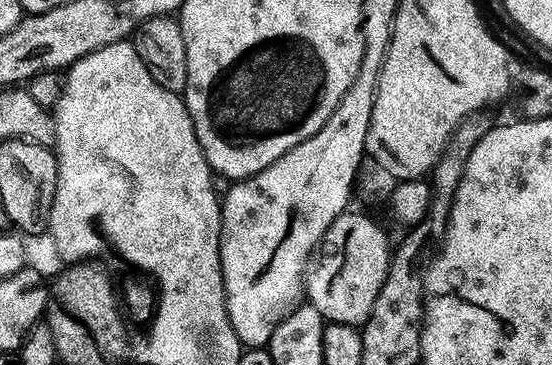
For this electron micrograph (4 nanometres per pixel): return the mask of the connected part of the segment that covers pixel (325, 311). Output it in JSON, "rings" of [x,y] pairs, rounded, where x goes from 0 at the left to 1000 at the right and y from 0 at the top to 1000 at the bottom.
{"rings":[[[625,578],[601,600],[585,638],[553,751],[553,814],[594,885],[632,885],[656,896],[683,830],[683,797],[697,775],[712,690],[701,638],[672,595]]]}

